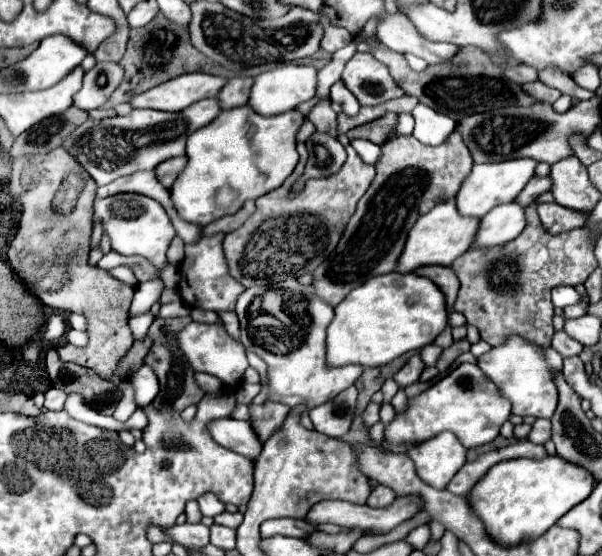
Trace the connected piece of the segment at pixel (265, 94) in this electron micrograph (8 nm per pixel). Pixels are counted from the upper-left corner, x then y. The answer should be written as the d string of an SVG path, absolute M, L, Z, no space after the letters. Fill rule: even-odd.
M276 61L268 69L254 77L253 88L249 94L247 106L253 106L261 116L273 116L287 110L293 110L299 102L313 98L317 86L317 70L313 66L295 66L295 64Z

